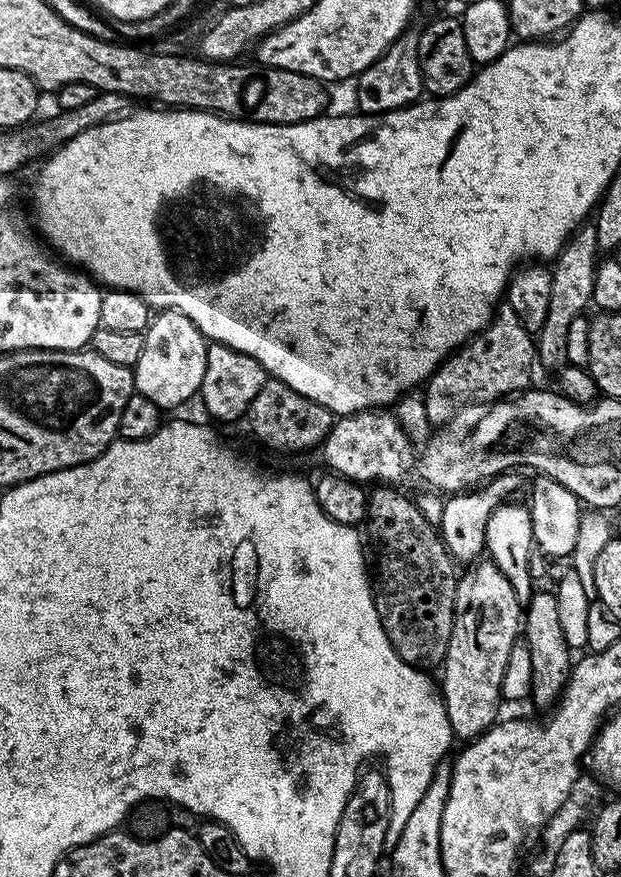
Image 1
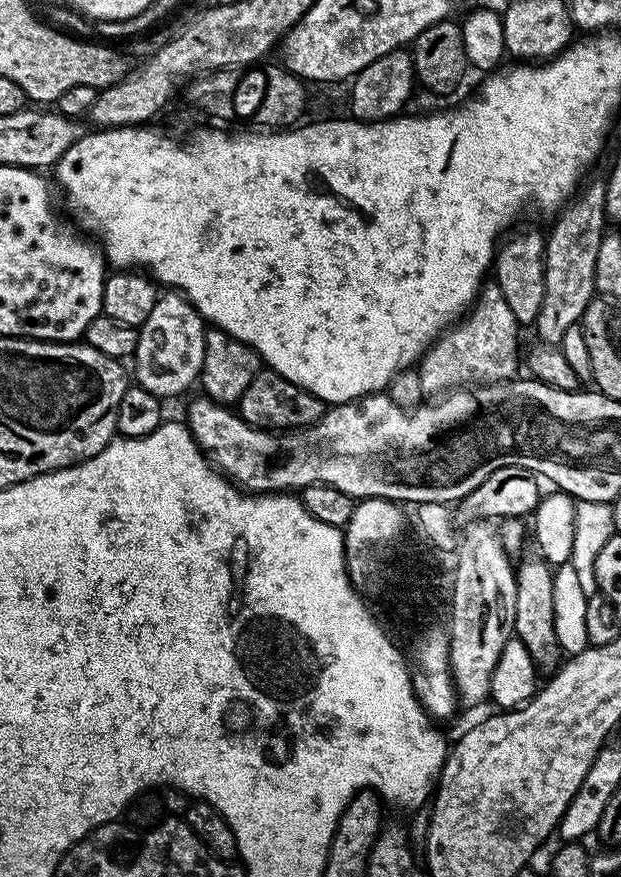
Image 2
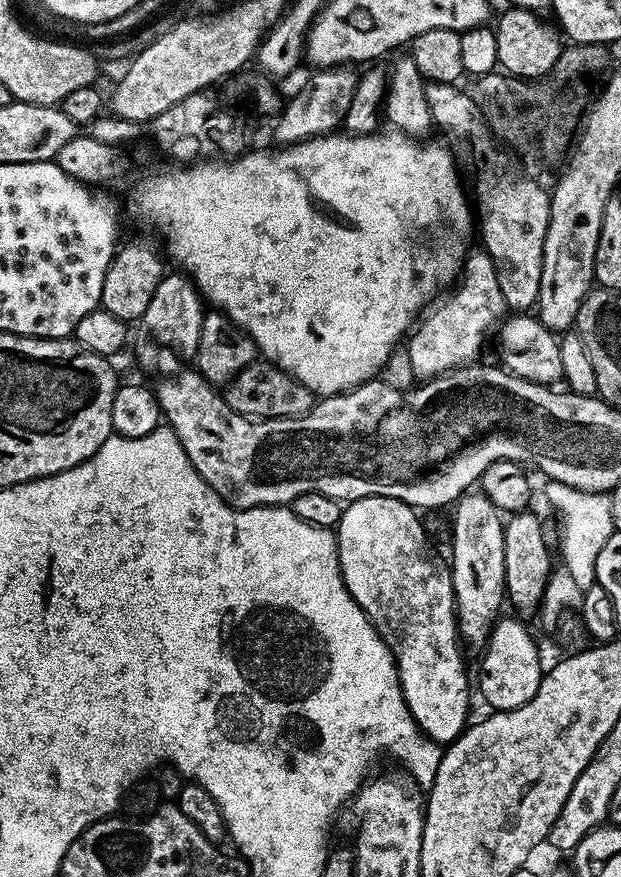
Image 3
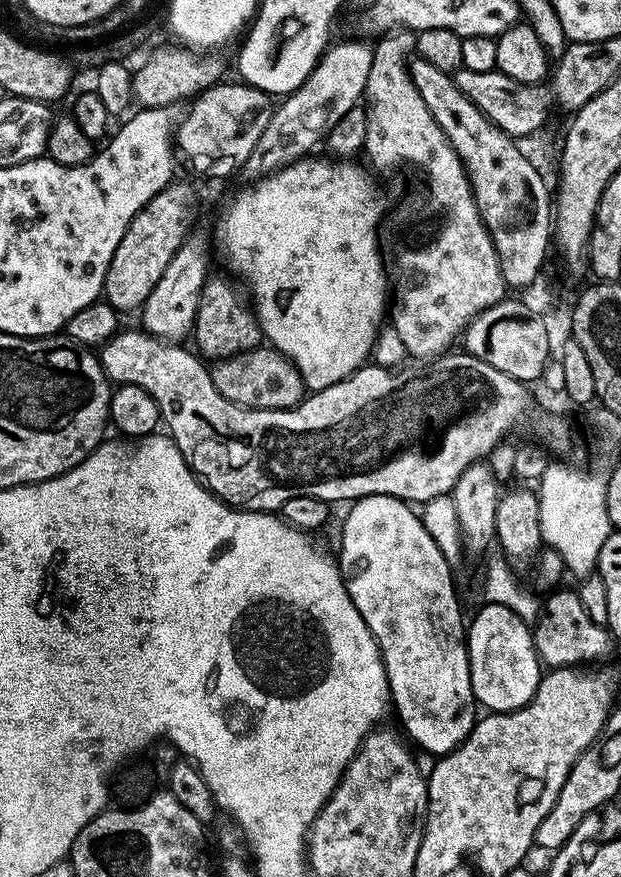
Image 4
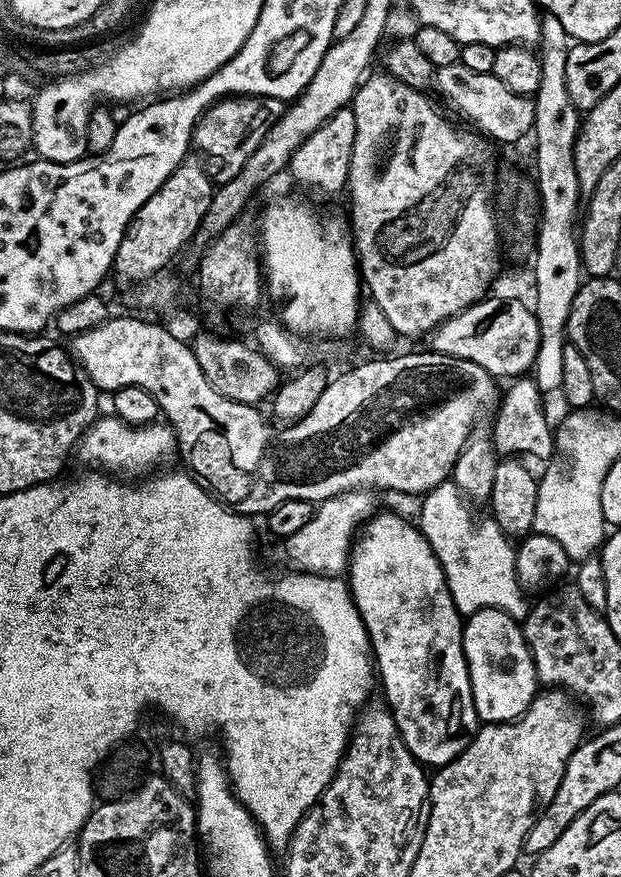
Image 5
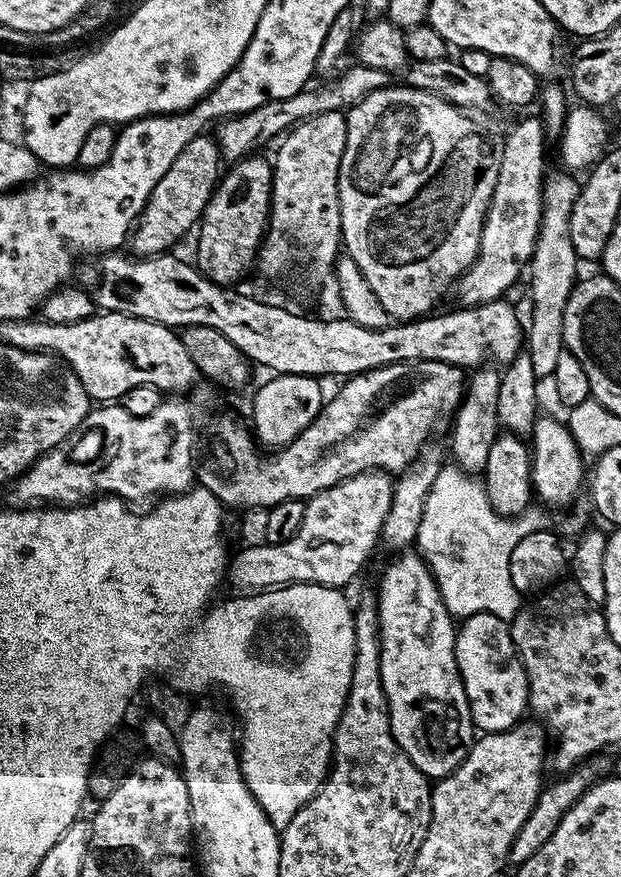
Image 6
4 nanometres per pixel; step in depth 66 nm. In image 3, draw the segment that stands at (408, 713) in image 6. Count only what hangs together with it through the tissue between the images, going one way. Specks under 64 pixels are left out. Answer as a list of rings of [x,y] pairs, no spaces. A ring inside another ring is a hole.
[[[371,496],[370,498],[358,498],[343,505],[340,513],[340,523],[334,529],[336,537],[336,549],[340,559],[340,574],[344,577],[346,590],[358,602],[358,606],[368,615],[368,621],[376,627],[377,632],[384,638],[384,643],[392,650],[396,658],[396,669],[400,675],[400,685],[406,706],[414,718],[414,722],[420,727],[420,731],[441,746],[447,746],[464,731],[469,723],[468,717],[468,672],[464,669],[464,660],[460,657],[460,648],[462,649],[460,633],[456,622],[456,595],[452,585],[452,569],[449,561],[444,560],[438,553],[432,549],[432,544],[428,541],[428,536],[424,533],[424,524],[419,520],[417,509],[411,504],[402,502],[398,498],[386,498],[385,496]]]

